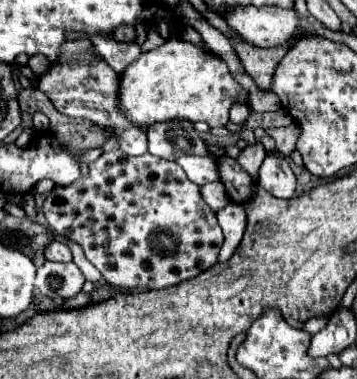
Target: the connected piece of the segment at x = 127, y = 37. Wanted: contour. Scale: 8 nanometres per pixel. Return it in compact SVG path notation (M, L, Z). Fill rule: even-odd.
M119 26L115 32L113 32L113 38L117 42L133 42L135 40L135 30L131 26Z

